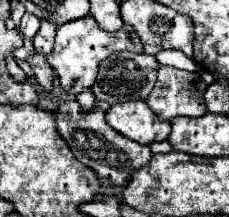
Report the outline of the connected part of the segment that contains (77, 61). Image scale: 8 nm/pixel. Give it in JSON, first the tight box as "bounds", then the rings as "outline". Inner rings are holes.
{"bounds":[47,17,143,95],"outline":[[[83,17],[83,19],[75,19],[69,23],[63,23],[57,29],[55,35],[55,47],[53,51],[47,55],[47,63],[51,65],[51,69],[57,73],[61,87],[71,93],[71,95],[79,95],[85,89],[91,89],[99,71],[99,63],[119,51],[133,51],[133,53],[143,53],[143,43],[141,39],[135,35],[133,27],[123,25],[119,31],[109,33],[103,31],[97,21],[93,17]]]}

